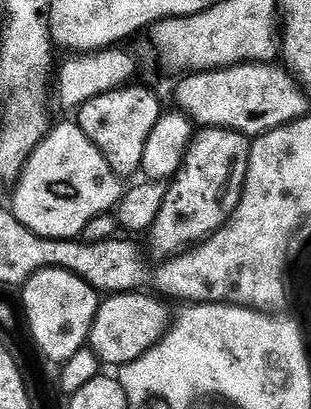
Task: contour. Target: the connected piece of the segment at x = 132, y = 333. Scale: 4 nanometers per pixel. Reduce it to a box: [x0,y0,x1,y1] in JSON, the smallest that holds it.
[88,291,171,367]

